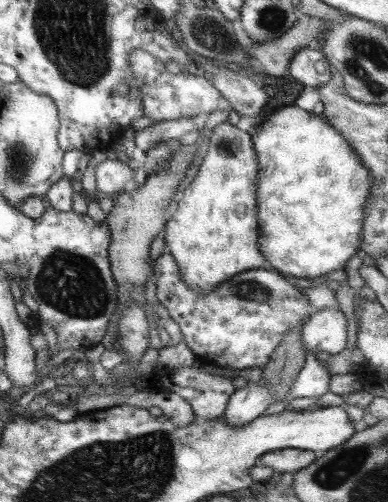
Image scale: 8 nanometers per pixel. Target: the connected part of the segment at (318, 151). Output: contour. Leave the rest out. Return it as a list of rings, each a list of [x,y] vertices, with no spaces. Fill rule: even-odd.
[[[285,105],[278,111],[275,111],[269,119],[262,120],[257,125],[256,130],[250,131],[251,142],[253,143],[253,152],[256,156],[257,163],[257,192],[255,192],[255,201],[257,201],[257,226],[259,227],[259,237],[257,237],[257,249],[261,251],[261,255],[265,257],[269,268],[278,274],[291,275],[293,277],[302,277],[309,279],[325,278],[326,273],[342,269],[345,262],[357,253],[360,244],[361,223],[363,222],[363,206],[365,200],[369,198],[370,176],[363,168],[361,161],[357,155],[353,154],[349,143],[333,130],[321,116],[315,116],[307,111],[298,109],[294,105]]]

